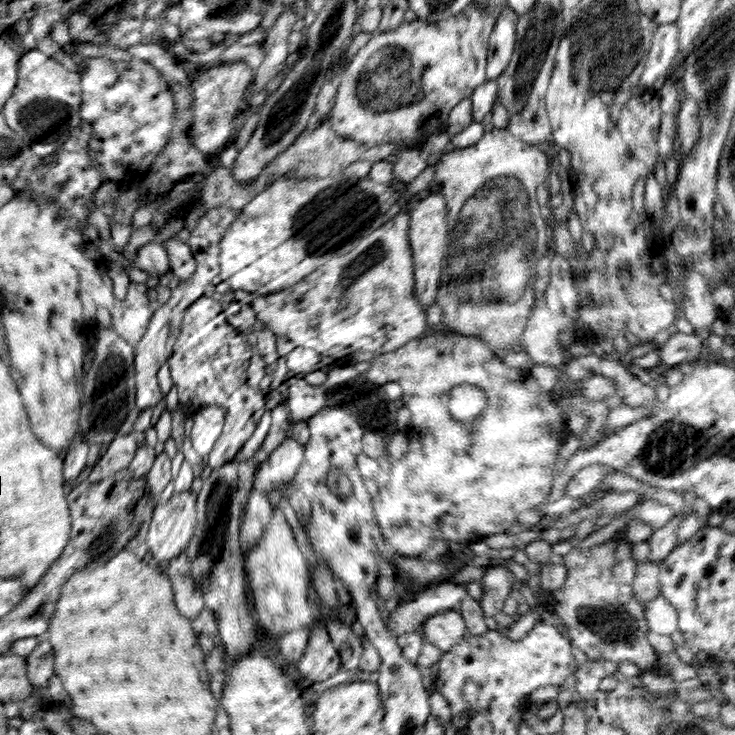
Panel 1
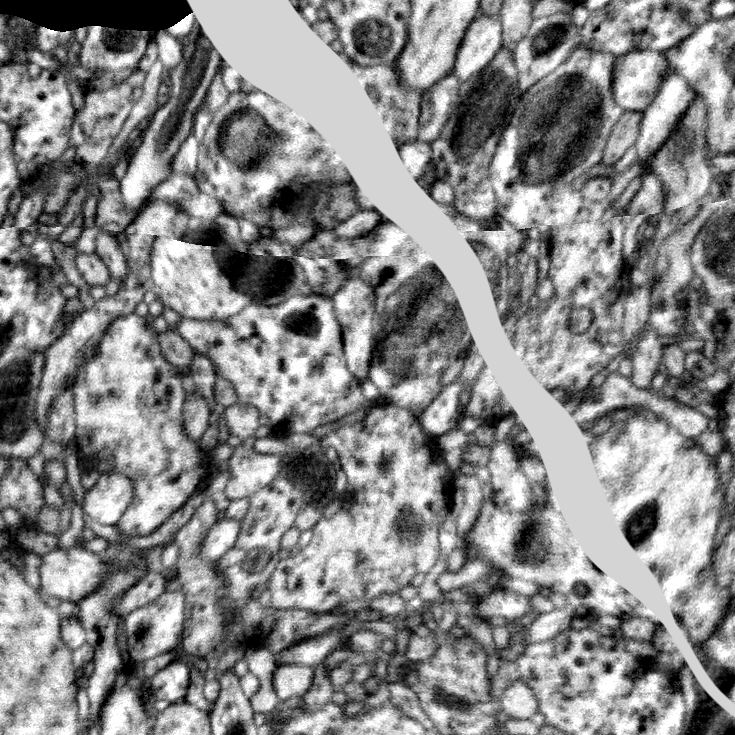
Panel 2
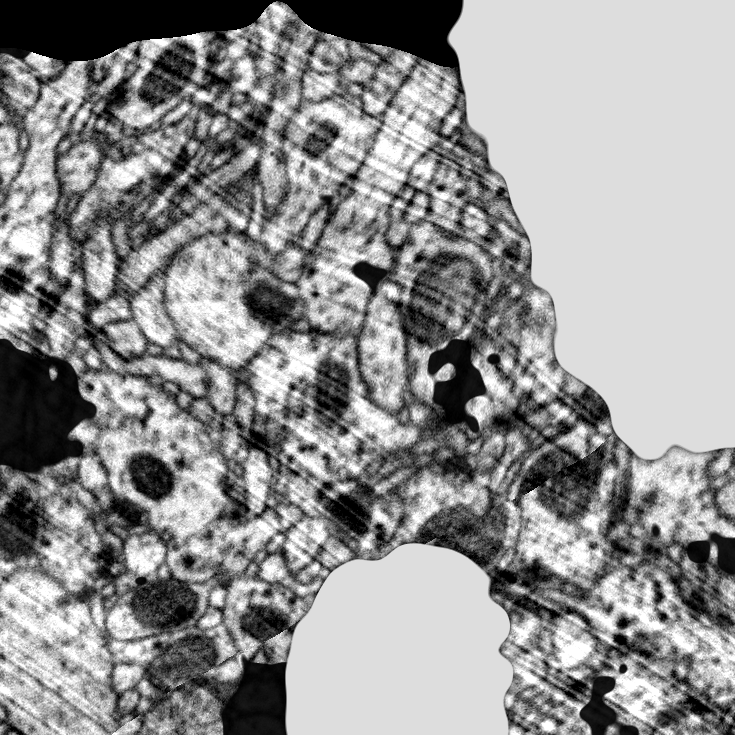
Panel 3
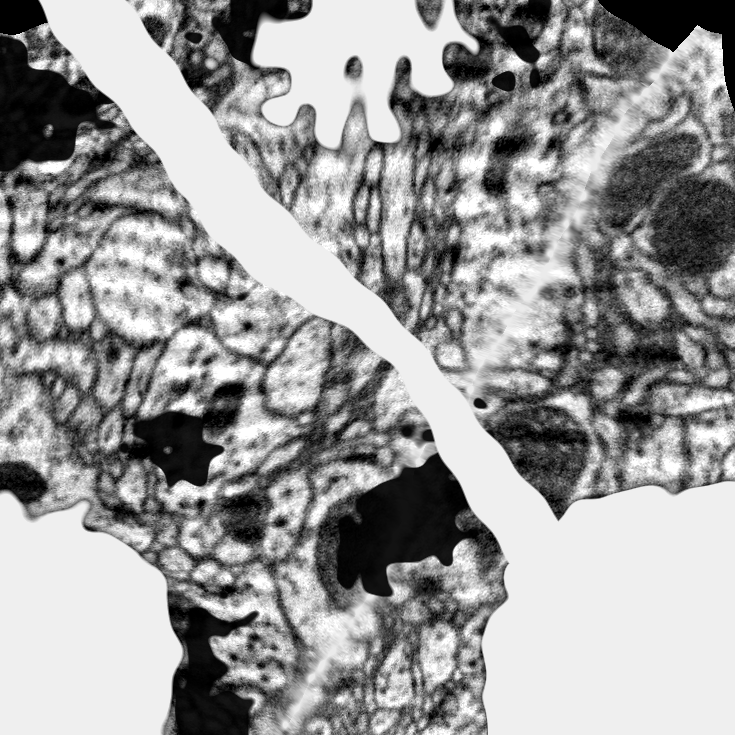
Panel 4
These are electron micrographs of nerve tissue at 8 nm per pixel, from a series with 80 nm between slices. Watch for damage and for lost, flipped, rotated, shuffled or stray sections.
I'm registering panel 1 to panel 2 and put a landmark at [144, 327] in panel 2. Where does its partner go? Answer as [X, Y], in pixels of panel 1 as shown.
[213, 303]

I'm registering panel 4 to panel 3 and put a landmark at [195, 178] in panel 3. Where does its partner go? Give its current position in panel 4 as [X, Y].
[121, 174]

